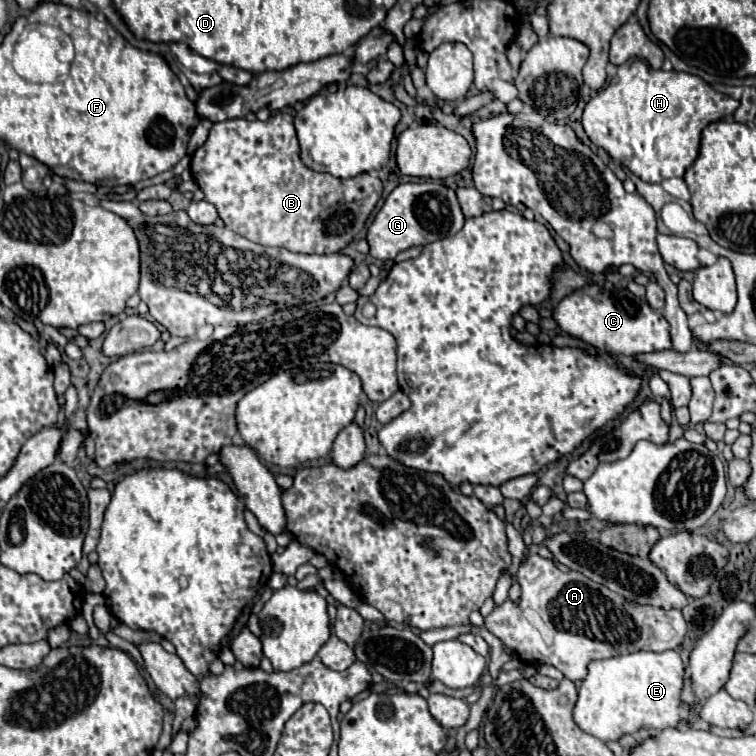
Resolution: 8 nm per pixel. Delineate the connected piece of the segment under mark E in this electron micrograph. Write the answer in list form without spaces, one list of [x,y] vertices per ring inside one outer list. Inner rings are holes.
[[[638,651],[630,655],[618,655],[588,665],[588,675],[578,689],[578,701],[574,707],[576,725],[602,739],[618,741],[624,735],[632,735],[638,729],[664,731],[666,727],[680,727],[684,703],[680,699],[684,685],[684,665],[676,651]]]

